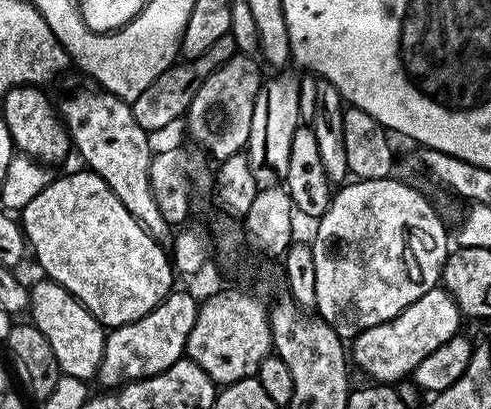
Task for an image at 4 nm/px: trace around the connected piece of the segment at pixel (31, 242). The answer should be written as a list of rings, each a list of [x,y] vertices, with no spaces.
[[[90,171],[82,172],[83,173],[67,173],[64,177],[56,176],[47,184],[45,191],[41,191],[41,195],[35,196],[34,199],[21,210],[23,236],[27,238],[27,244],[33,257],[35,253],[36,259],[39,260],[40,267],[47,272],[44,274],[46,274],[50,280],[56,281],[61,287],[65,287],[65,291],[72,293],[100,323],[108,330],[112,330],[121,327],[125,323],[137,323],[137,319],[149,315],[149,311],[153,311],[153,307],[157,307],[170,295],[173,291],[173,285],[171,285],[171,277],[173,278],[173,261],[169,256],[168,250],[164,248],[164,246],[157,244],[145,231],[145,227],[141,227],[141,223],[137,223],[137,219],[133,219],[133,215],[129,215],[129,211],[125,211],[125,203],[121,203],[121,199],[117,199],[117,195],[113,195],[113,191],[105,183],[105,179],[101,179],[96,173]]]

